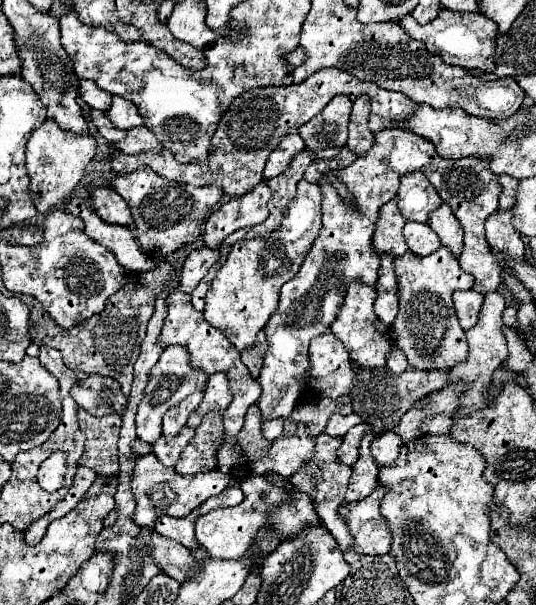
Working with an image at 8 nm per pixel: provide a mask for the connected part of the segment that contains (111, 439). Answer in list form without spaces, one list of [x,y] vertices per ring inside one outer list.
[[[79,408],[79,426],[87,436],[85,454],[79,460],[79,466],[87,466],[101,476],[119,476],[117,462],[117,440],[121,428],[121,414],[107,414],[95,418]]]

